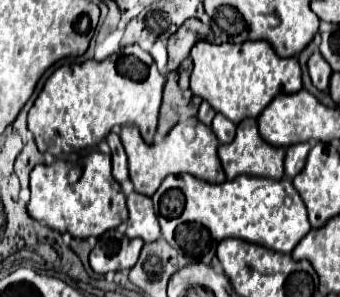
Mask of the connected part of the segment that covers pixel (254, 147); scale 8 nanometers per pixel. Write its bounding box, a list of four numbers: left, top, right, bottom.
[219,118,285,180]

